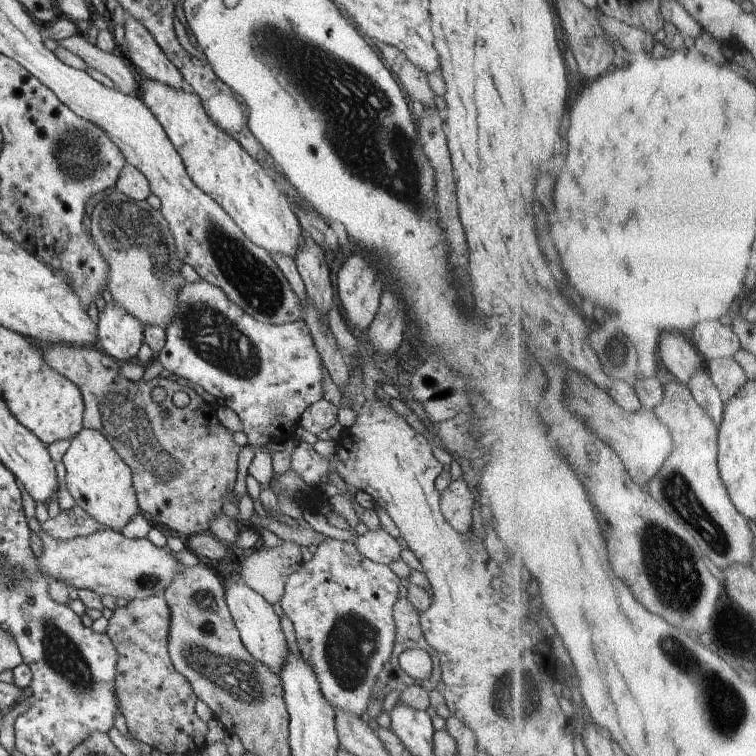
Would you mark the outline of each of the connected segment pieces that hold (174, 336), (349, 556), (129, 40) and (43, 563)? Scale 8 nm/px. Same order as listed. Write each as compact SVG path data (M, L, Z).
M204 279L182 284L176 302L178 306L172 322L165 327L166 344L155 357L170 374L180 377L181 381L190 380L194 386L202 386L217 399L217 403L232 408L238 414L242 430L248 437L247 444L254 446L255 455L248 473L262 485L269 484L275 474L272 458L270 451L259 451L259 448L290 438L306 408L324 396L323 362L314 346L310 329L303 320L278 326L261 324L236 306L221 288Z
M326 537L326 540L320 543L317 547L316 552L313 553L313 559L304 562L303 565L294 572L294 574L291 574L290 578L288 578L285 586L285 593L280 603L286 616L288 616L288 618L293 622L296 641L300 652L302 652L302 658L304 658L304 662L314 670L314 674L316 674L316 678L318 678L318 684L320 684L320 690L324 695L324 698L330 702L330 706L335 710L361 716L370 704L372 688L374 688L374 684L376 684L376 680L378 680L378 675L383 669L384 663L390 658L390 655L394 650L396 628L392 614L393 605L396 600L398 600L398 590L400 590L401 586L400 579L390 569L390 567L361 556L355 543Z
M127 11L124 14L124 50L123 53L126 55L127 60L134 64L136 68L142 70L142 74L146 78L162 82L162 84L168 84L170 88L178 88L178 90L190 89L181 72L168 60L166 54L156 40L154 36L148 32L147 28L140 24L134 16L130 15Z
M36 517L28 522L28 527L44 544L42 554L33 558L33 562L38 564L38 570L44 576L50 576L51 580L62 580L77 589L88 588L100 596L110 594L131 601L164 594L166 588L184 571L176 553L167 547L154 545L148 537L126 538L122 533L106 528L92 536L78 536L60 542L42 530L42 525Z

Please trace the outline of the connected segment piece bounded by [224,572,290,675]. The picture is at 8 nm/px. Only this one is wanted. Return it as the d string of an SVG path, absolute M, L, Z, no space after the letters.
M235 572L231 575L225 573L226 587L224 588L224 594L226 604L238 629L240 638L244 646L248 649L248 652L250 652L256 660L260 660L260 662L262 662L264 666L268 666L274 674L279 675L280 670L284 668L284 664L286 664L286 660L288 660L288 654L290 654L290 652L288 652L288 646L286 645L286 637L280 624L280 617L276 615L272 604L270 604L264 596L244 584L244 578L242 578L242 576L237 579L237 575L241 575L240 572Z

